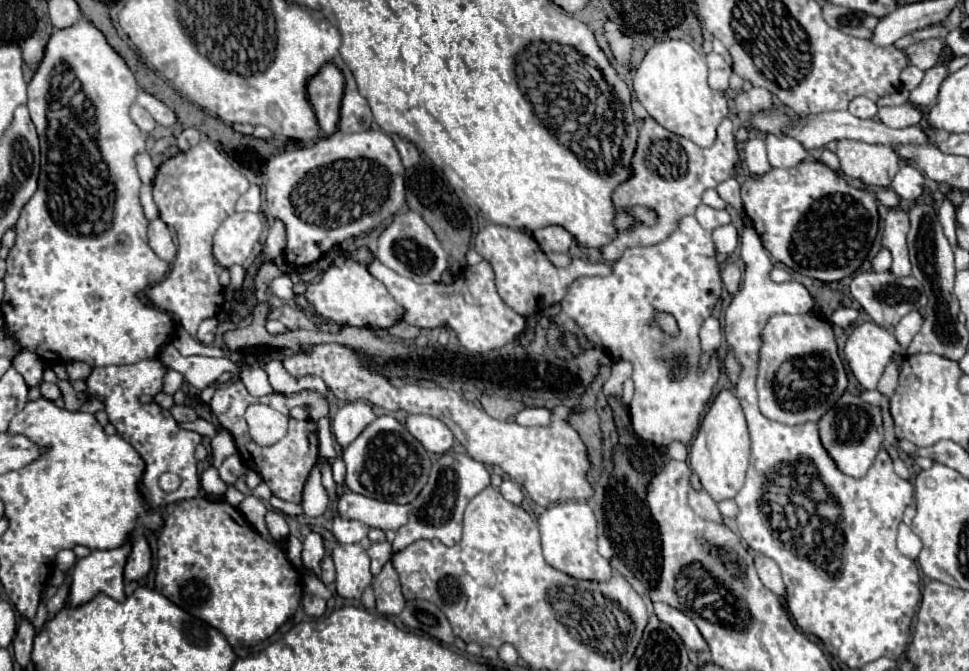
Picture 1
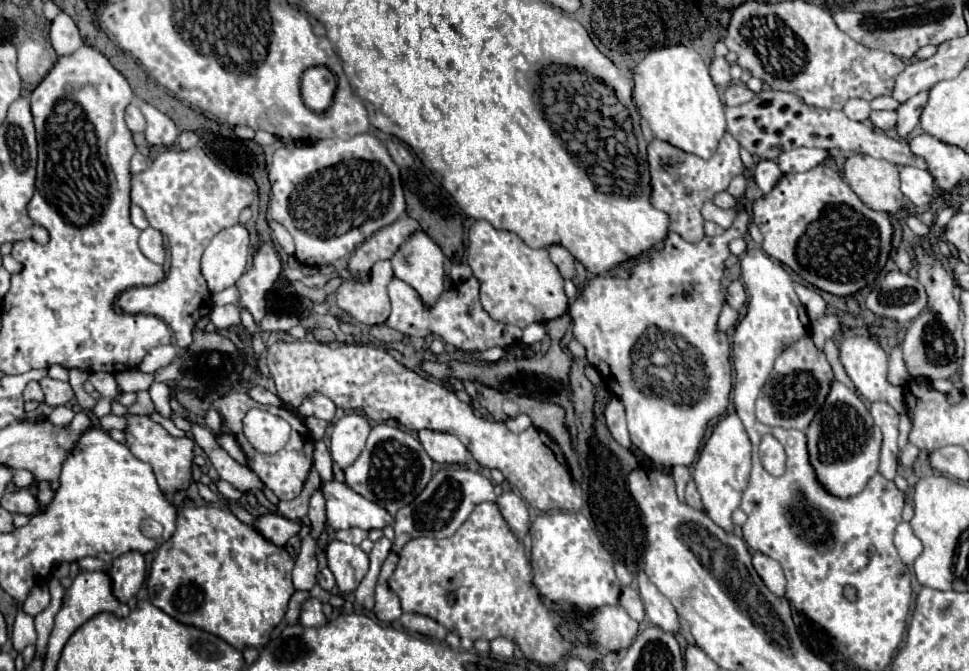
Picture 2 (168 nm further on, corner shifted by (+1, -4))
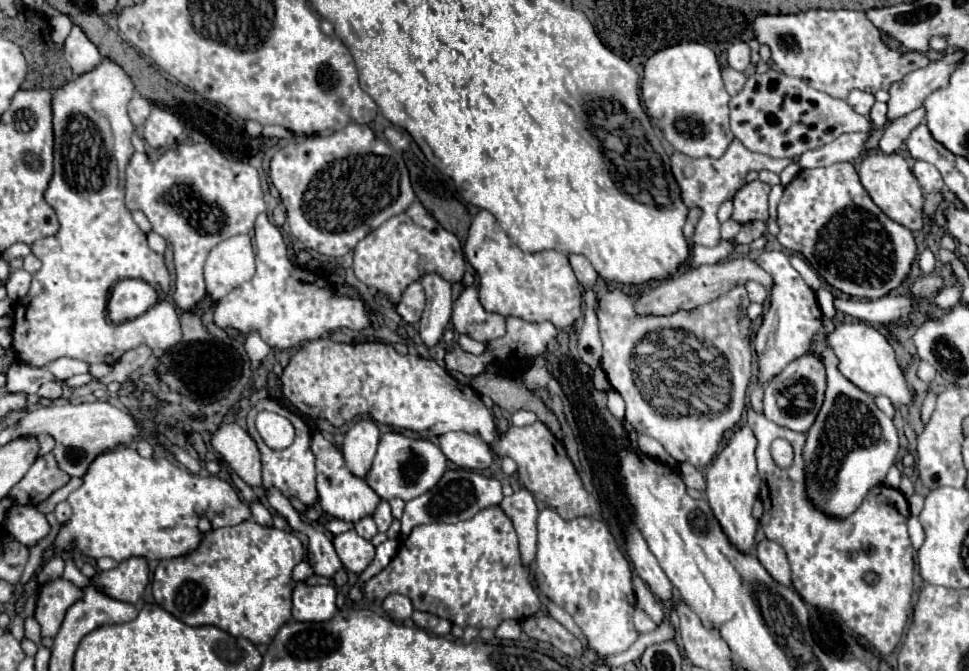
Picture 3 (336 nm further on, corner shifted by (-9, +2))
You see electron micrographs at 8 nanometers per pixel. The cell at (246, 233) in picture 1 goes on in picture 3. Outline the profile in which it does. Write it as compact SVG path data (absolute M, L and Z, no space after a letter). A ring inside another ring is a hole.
M232 236L206 258L204 280L208 296L218 302L254 276L254 250L250 236Z

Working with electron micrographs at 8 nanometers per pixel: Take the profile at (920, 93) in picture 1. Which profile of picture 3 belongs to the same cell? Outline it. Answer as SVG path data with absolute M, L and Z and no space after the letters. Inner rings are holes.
M918 108L918 110L910 112L910 116L902 116L902 120L894 120L894 124L890 124L884 130L884 134L882 134L880 142L878 142L878 148L884 154L896 152L904 144L906 136L924 120L924 114L926 114L924 108Z

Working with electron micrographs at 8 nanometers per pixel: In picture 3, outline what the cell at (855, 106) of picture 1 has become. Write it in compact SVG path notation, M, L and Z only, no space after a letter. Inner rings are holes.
M852 90L846 98L846 102L862 116L868 116L872 104L874 104L874 96L868 94L868 92L862 92L862 90Z

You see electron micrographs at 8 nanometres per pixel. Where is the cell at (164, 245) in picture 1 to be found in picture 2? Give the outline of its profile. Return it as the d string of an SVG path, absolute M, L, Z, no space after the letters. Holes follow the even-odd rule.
M146 228L140 234L140 250L146 258L150 258L156 264L164 264L164 246L162 246L162 234L156 228Z

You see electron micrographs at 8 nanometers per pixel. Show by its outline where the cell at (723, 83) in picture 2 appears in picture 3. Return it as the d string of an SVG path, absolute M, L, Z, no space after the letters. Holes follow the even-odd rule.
M738 42L732 44L728 50L728 64L738 70L744 72L750 66L750 46L746 42Z

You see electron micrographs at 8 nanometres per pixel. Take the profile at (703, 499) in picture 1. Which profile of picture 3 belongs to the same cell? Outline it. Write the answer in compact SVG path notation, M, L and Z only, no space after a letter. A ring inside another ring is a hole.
M680 464L680 478L684 480L684 484L688 488L696 488L696 490L704 490L706 488L706 482L704 482L704 476L698 468L694 468L692 464Z

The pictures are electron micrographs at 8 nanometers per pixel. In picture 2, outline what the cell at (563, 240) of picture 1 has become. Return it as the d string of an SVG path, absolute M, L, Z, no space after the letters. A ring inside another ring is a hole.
M552 244L546 248L548 254L550 254L550 260L558 266L560 274L564 278L574 278L576 276L576 270L574 270L574 256L560 244Z

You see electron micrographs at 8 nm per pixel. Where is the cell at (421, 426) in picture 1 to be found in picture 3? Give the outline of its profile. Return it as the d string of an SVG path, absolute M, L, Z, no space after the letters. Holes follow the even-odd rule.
M448 432L440 436L440 448L444 456L458 468L486 470L492 464L490 446L474 434L468 432Z

